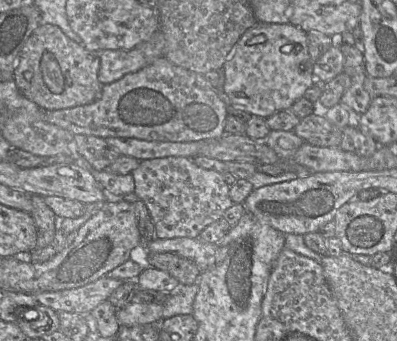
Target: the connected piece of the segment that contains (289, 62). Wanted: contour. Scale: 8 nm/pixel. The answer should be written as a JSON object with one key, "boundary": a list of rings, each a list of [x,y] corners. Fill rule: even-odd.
{"boundary":[[[257,22],[236,43],[222,67],[230,106],[268,118],[290,108],[315,84],[307,33],[290,24]]]}

